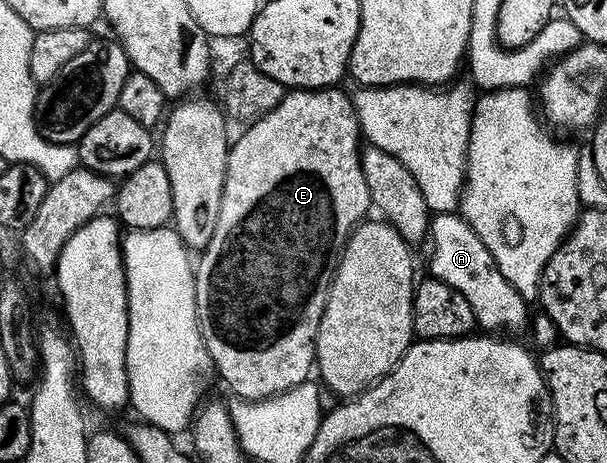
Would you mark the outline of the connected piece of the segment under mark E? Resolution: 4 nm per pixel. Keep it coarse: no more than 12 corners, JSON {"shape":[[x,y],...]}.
{"shape":[[340,89],[228,149],[196,316],[238,399],[305,382],[372,207]]}

